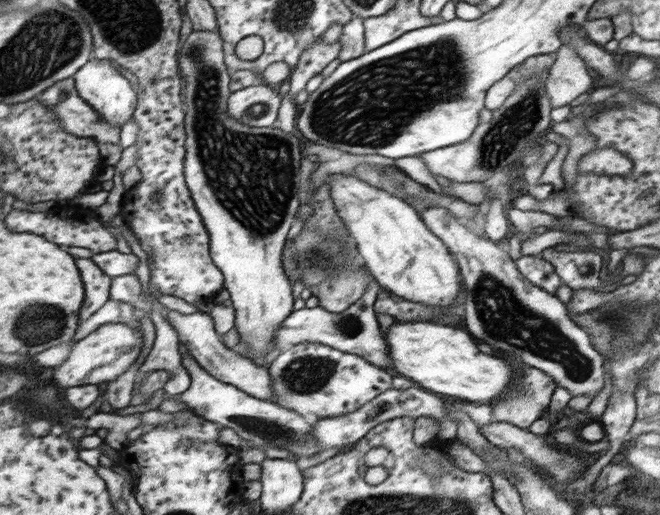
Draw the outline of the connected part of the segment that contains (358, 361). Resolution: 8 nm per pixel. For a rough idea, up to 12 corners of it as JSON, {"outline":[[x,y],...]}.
{"outline":[[306,342],[270,366],[272,401],[320,419],[393,388],[360,355]]}

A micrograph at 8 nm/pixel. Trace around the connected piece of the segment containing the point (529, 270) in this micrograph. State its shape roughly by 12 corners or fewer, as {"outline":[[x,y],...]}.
{"outline":[[522,255],[517,266],[534,286],[556,295],[564,285],[542,256]]}

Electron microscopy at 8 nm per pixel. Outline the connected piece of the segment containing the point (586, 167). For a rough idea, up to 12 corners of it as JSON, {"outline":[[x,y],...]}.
{"outline":[[614,148],[586,153],[577,172],[628,176],[634,163]]}

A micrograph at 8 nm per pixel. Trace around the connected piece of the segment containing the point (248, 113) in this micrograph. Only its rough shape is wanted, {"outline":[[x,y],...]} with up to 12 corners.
{"outline":[[263,83],[232,93],[229,116],[276,126],[285,99]]}

